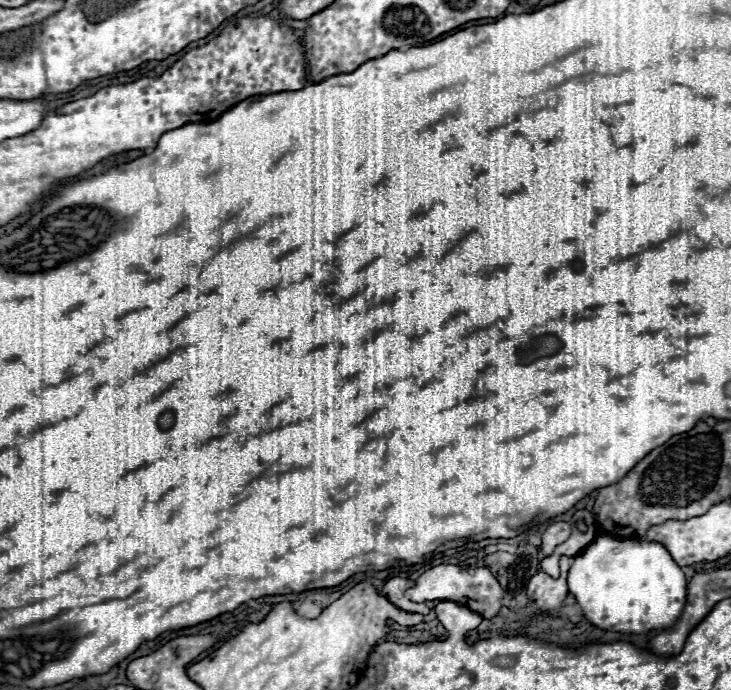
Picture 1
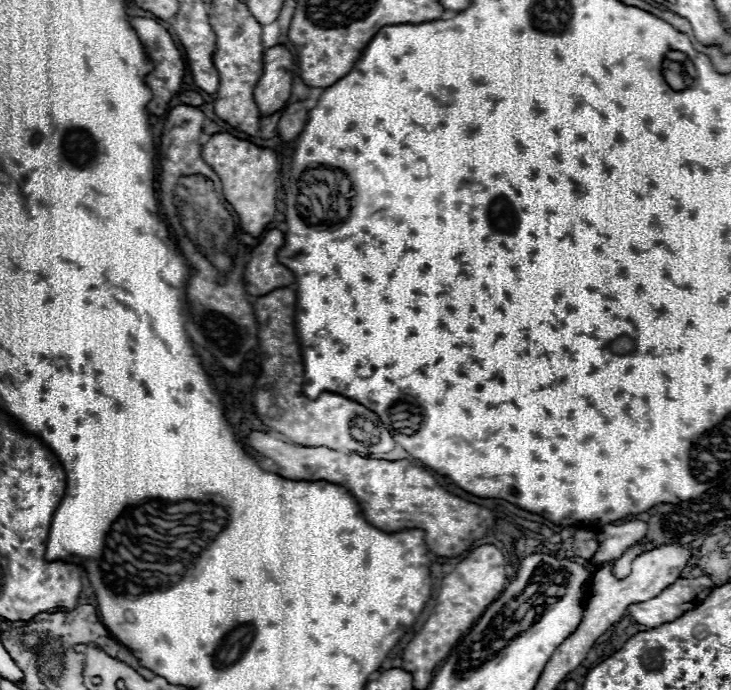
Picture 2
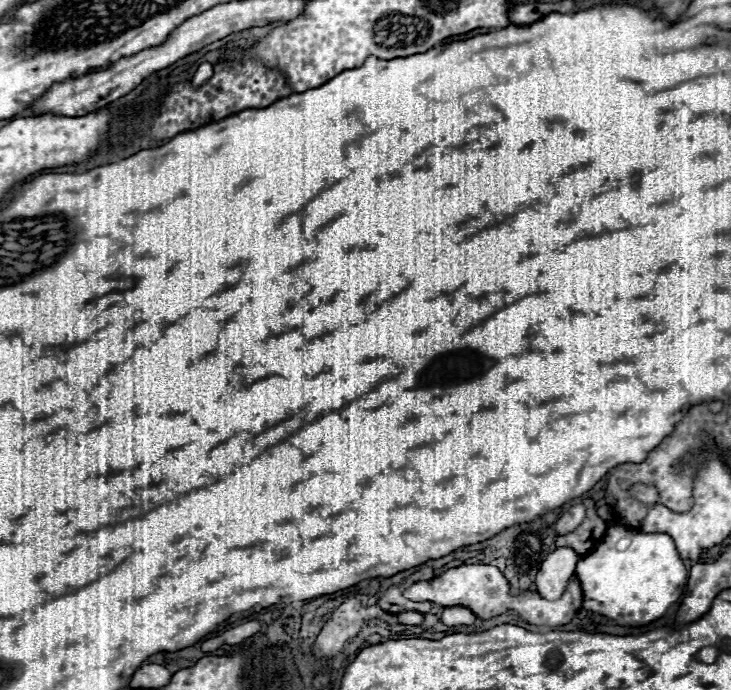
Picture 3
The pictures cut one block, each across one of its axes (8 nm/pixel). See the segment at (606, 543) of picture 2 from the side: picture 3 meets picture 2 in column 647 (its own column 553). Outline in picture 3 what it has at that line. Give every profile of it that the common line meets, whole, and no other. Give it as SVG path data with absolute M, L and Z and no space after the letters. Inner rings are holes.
M582 504L572 506L572 508L570 508L570 510L560 518L560 520L556 520L556 524L552 526L554 534L564 536L564 534L568 534L568 532L574 532L574 530L582 524L584 514L586 514L586 508L584 508Z

